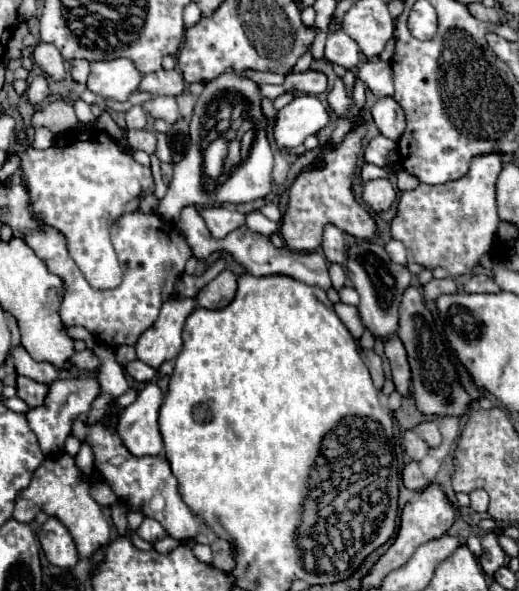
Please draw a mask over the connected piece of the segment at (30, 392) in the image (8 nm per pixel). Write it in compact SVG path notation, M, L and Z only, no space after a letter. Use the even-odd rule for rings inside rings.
M18 375L16 377L16 395L28 405L28 407L34 407L34 405L40 405L42 403L42 397L46 397L46 385L38 385L36 381L24 377L24 375Z

